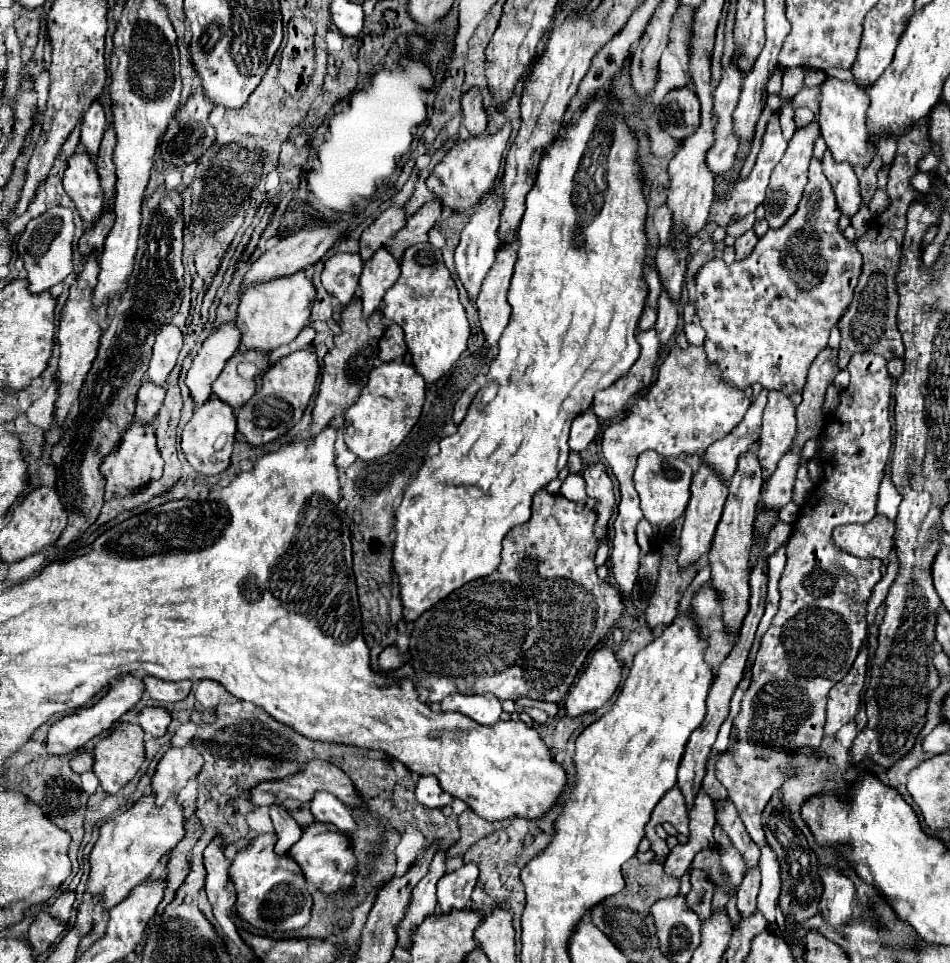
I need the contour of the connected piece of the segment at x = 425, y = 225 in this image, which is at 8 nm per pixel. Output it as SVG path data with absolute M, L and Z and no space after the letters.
M438 200L424 204L414 216L408 218L406 226L402 230L398 230L394 234L394 240L390 240L390 244L386 244L384 248L390 250L390 254L396 256L396 260L400 260L406 248L414 246L416 242L428 240L428 230L434 226L434 222L440 218L440 214L442 214L442 204Z

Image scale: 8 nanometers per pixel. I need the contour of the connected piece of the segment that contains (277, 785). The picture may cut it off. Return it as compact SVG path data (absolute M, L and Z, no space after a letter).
M310 760L306 764L306 768L298 770L294 776L286 778L286 780L264 780L260 782L258 786L254 786L248 796L250 796L250 802L254 806L270 806L270 804L280 804L284 806L286 810L296 810L300 808L302 804L308 804L312 800L312 794L316 790L326 790L326 792L332 792L334 796L338 796L344 804L356 804L356 790L354 790L354 784L350 782L350 778L334 764L326 762L326 760Z

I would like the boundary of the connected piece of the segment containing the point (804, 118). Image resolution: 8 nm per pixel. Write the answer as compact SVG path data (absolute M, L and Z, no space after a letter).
M796 108L796 114L794 114L794 122L798 128L804 128L806 124L810 124L814 120L814 114L810 108Z

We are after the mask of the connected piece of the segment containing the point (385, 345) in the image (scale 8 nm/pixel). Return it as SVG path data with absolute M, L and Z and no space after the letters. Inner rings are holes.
M390 324L380 342L378 358L384 362L374 368L368 376L368 384L362 390L358 404L350 406L344 416L344 440L346 446L364 462L376 460L392 450L406 438L412 426L418 422L422 406L424 406L424 392L426 384L422 376L418 376L414 364L406 364L404 360L396 360L408 352L404 342L404 332L398 324ZM392 360L392 362L390 362Z

